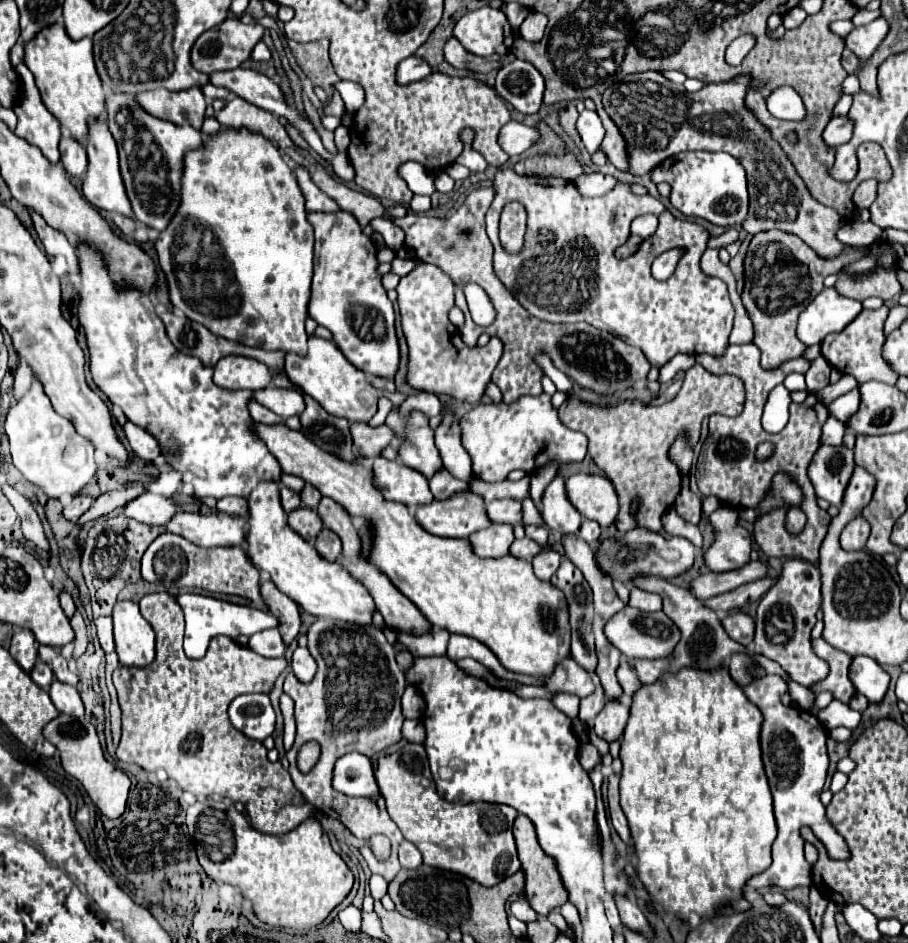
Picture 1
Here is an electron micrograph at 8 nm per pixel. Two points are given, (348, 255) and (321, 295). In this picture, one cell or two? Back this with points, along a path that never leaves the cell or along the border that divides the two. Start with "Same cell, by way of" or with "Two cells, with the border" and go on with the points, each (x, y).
Same cell, by way of (327, 272)

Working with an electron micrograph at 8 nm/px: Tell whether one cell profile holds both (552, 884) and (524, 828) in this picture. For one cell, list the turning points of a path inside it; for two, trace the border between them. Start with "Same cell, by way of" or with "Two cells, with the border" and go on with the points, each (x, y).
Same cell, by way of (534, 857)

